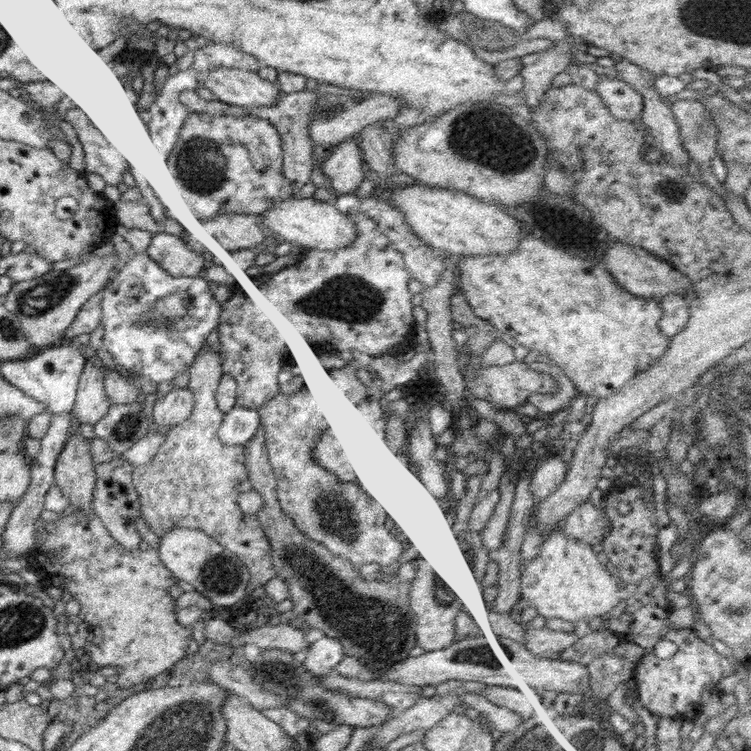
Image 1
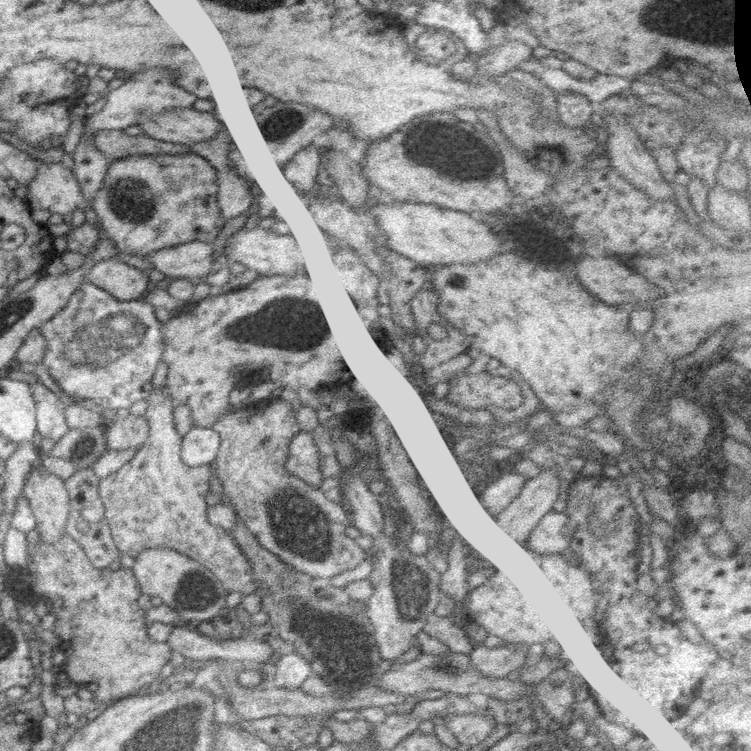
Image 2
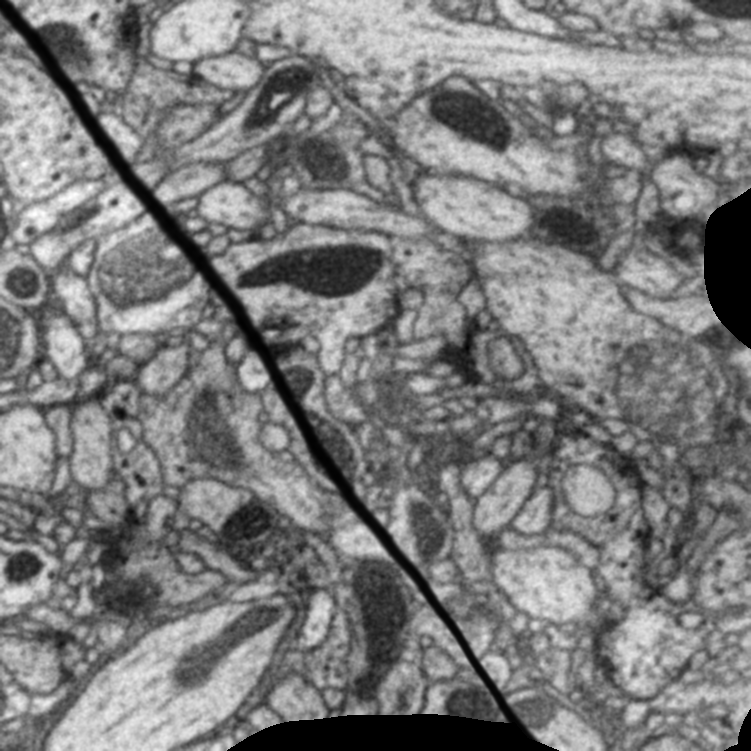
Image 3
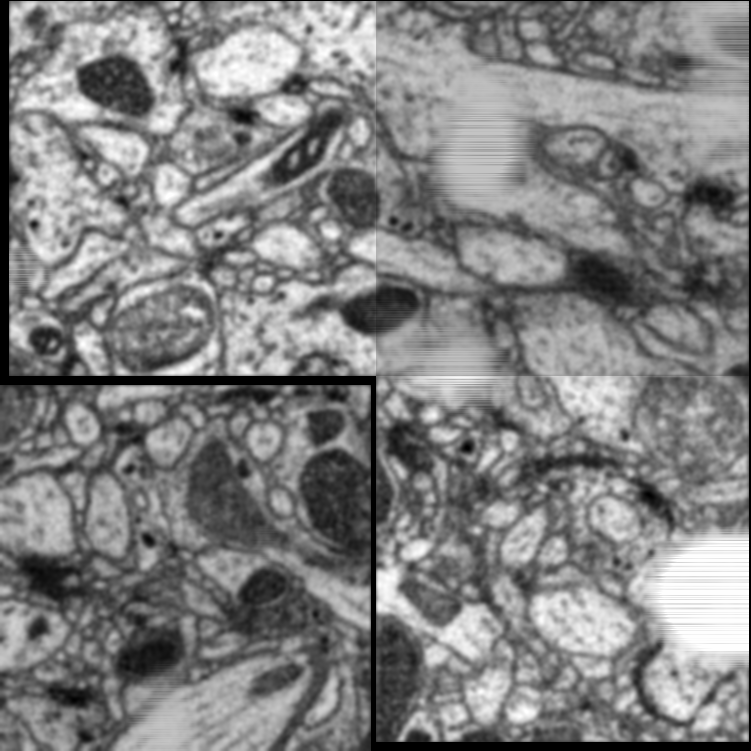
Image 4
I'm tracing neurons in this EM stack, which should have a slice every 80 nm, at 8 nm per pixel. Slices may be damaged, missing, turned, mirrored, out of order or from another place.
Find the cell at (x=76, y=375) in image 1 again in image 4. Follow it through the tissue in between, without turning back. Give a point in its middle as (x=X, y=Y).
(x=85, y=426)

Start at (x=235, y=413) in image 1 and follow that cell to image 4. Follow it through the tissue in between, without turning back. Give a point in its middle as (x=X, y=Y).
(x=263, y=440)

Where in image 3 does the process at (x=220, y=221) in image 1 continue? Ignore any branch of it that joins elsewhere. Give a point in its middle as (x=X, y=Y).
(x=229, y=203)

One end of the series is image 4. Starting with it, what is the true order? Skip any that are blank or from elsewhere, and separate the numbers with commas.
4, 3, 2, 1

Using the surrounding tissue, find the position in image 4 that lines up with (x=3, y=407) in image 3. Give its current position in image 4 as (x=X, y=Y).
(x=13, y=468)

